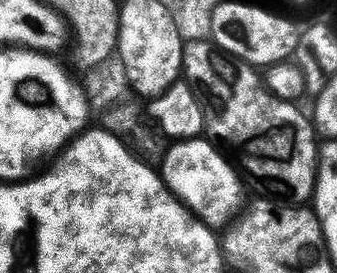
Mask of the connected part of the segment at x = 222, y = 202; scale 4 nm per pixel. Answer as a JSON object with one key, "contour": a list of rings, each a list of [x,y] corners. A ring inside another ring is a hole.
{"contour":[[[209,139],[171,143],[166,149],[166,159],[160,165],[160,175],[171,192],[210,228],[229,229],[243,211],[243,177],[239,169]]]}

